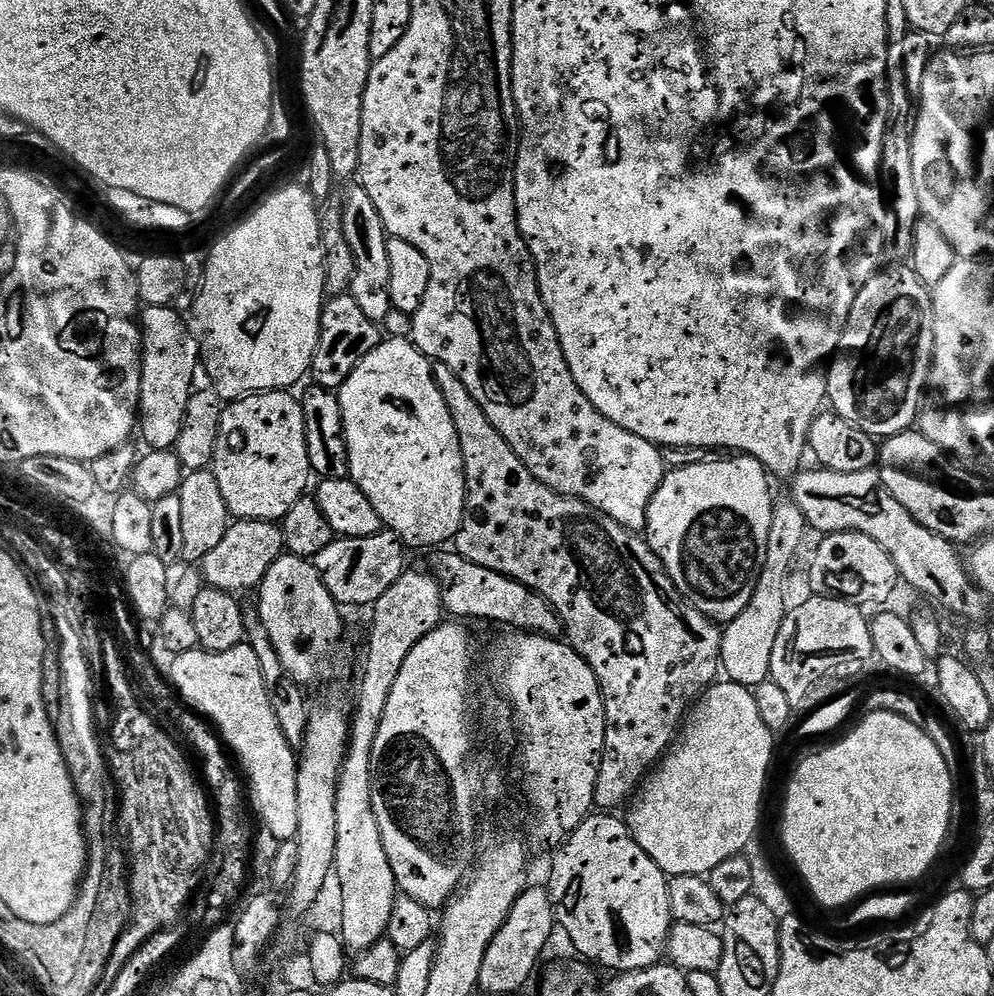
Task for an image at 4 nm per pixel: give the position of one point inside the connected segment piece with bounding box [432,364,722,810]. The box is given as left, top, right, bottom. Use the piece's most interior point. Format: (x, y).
(654, 656)

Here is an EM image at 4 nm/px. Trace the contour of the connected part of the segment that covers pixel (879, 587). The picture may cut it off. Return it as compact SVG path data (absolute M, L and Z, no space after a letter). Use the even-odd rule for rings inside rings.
M829 532L821 540L824 541L817 546L812 565L808 568L808 584L815 595L861 606L887 605L884 603L895 594L896 584L901 583L901 578L890 554L886 554L874 538L866 538L866 534L857 532Z

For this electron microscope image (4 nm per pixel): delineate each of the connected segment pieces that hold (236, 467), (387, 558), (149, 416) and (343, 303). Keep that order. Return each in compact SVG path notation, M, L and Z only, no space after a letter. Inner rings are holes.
M288 390L258 392L233 400L225 407L218 426L218 442L214 446L214 458L210 471L218 478L222 498L226 498L229 513L236 520L283 521L284 515L309 491L308 479L314 473L306 450L306 426L302 418L299 399Z
M382 530L370 538L334 538L322 554L314 557L314 563L326 590L341 606L347 604L375 604L406 570L404 564L406 546L393 532Z
M172 306L145 307L139 313L138 323L142 333L138 436L148 443L149 449L175 449L178 434L182 434L186 406L194 391L193 380L202 364L200 341L196 339L195 331L190 327L189 321Z
M351 294L328 296L320 315L320 337L316 353L312 359L310 380L317 388L338 390L354 374L358 362L380 345L382 339L381 325L375 324L354 302Z

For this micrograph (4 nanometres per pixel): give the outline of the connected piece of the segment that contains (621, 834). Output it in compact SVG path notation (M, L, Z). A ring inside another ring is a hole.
M593 814L559 845L552 869L548 872L546 889L551 896L555 923L559 931L568 935L568 940L588 960L613 968L613 973L646 970L665 959L668 935L673 926L670 910L669 877L638 846L632 832L623 819L616 814Z

